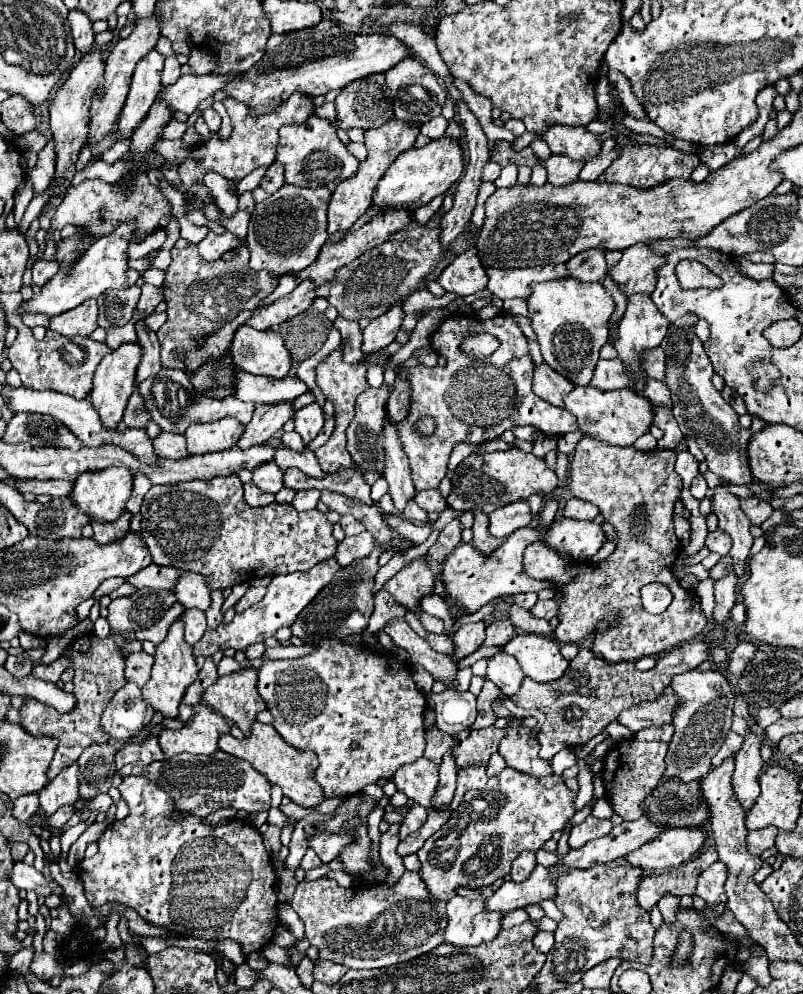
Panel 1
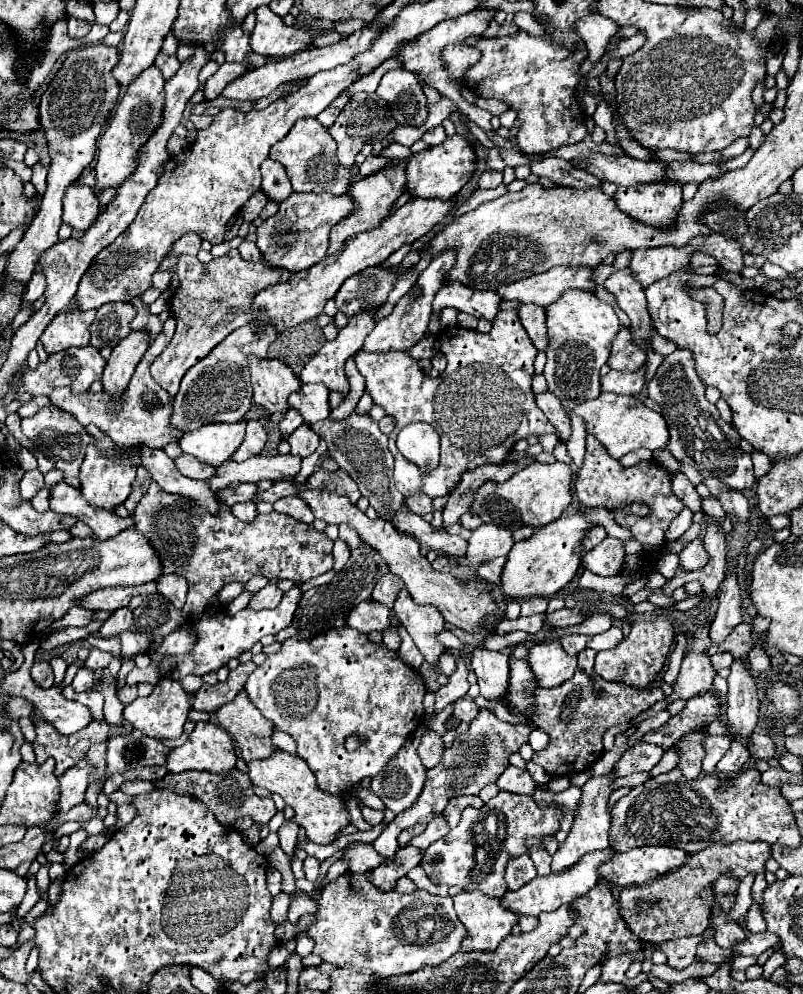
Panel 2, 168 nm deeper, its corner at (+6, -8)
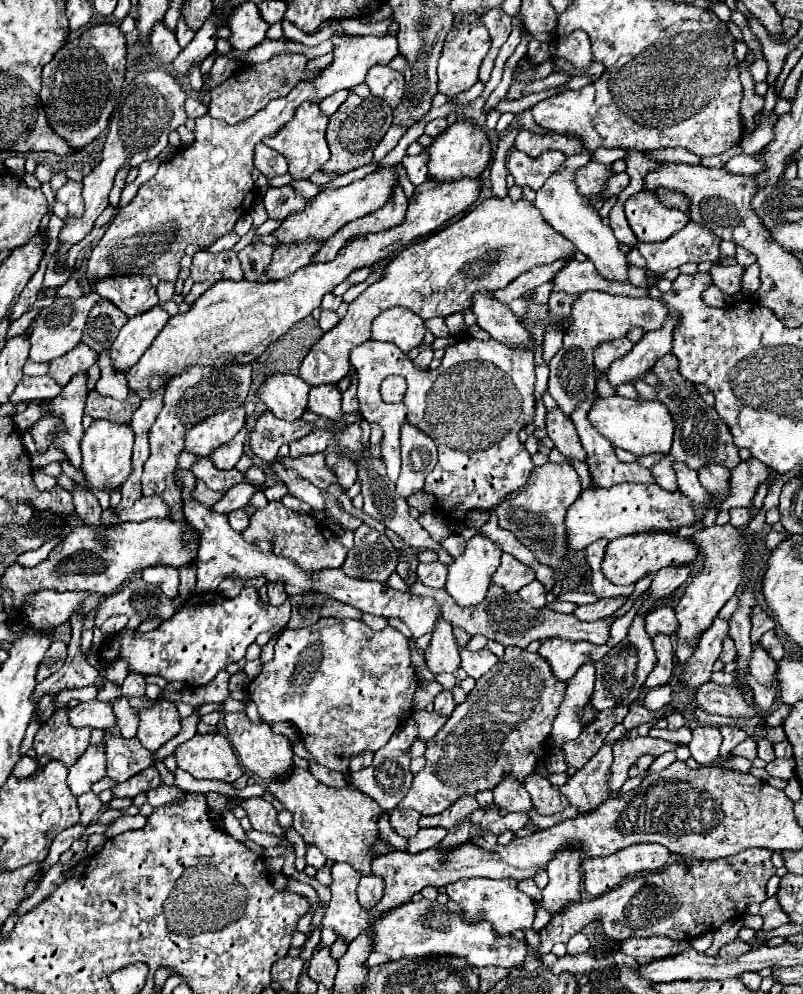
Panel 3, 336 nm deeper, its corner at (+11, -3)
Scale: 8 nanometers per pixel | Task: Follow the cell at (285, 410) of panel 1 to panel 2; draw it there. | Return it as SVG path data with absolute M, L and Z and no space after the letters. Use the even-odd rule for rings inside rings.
M249 421L247 423L247 435L231 459L233 461L245 461L253 455L259 455L263 445L265 445L265 439L267 439L267 433L265 433L263 425L259 421Z

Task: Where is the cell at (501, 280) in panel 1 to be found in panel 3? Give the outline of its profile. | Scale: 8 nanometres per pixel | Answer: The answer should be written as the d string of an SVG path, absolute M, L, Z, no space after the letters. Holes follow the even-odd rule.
M568 260L550 280L554 284L552 292L564 292L564 294L582 294L584 290L596 290L596 292L608 292L608 294L622 294L630 298L640 298L646 296L648 292L644 288L636 288L630 282L608 282L600 278L596 268L592 266L590 260L578 262L578 260Z

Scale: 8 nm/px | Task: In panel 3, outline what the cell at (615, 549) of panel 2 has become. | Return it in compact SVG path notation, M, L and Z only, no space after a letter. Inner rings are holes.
M666 532L630 534L630 536L620 536L608 542L606 554L602 560L602 572L614 584L632 584L632 582L638 582L648 572L658 572L664 566L694 562L696 554L698 554L696 546L692 546L686 538L680 538L680 536L670 536Z

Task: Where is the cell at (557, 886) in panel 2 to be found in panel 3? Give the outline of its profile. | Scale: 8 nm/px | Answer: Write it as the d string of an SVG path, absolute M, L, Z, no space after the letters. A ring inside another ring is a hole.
M534 902L534 908L536 908L536 920L534 920L534 930L538 932L538 930L542 930L546 924L548 924L548 918L550 918L550 914L548 914L548 910L544 908L544 904L540 904L540 902Z

